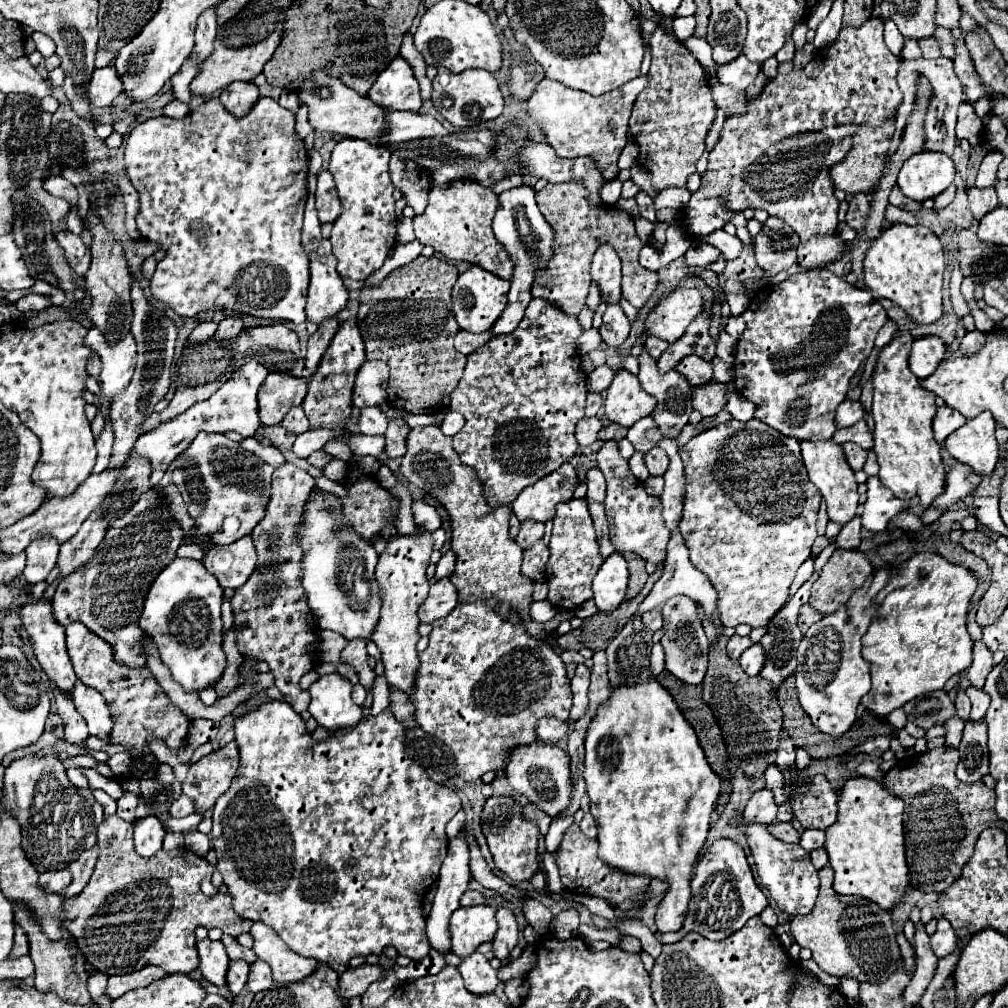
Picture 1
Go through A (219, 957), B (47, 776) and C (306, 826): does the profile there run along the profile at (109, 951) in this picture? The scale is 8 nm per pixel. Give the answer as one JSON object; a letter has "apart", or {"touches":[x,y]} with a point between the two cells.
{"A":{"touches":[197,953]},"B":{"touches":[97,830]},"C":{"touches":[236,910]}}

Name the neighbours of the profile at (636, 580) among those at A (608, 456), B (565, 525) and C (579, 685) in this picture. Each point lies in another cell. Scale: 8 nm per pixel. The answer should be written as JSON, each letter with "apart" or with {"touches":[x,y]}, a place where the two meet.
{"A":{"touches":[634,553]},"B":"apart","C":"apart"}

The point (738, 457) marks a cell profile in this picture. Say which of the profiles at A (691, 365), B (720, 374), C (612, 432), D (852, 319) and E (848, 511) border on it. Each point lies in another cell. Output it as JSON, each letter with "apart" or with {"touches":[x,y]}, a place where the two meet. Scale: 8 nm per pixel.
{"A":"apart","B":"apart","C":"apart","D":{"touches":[776,429]},"E":{"touches":[808,473]}}

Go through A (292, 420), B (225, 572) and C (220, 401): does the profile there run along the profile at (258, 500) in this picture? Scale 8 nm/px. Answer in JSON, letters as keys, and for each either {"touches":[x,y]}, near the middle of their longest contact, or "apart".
{"A":"apart","B":{"touches":[233,542]},"C":{"touches":[195,438]}}

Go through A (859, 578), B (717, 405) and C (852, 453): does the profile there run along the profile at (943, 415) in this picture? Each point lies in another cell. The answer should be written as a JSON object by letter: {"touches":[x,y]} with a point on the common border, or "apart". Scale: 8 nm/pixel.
{"A":"apart","B":"apart","C":"apart"}

